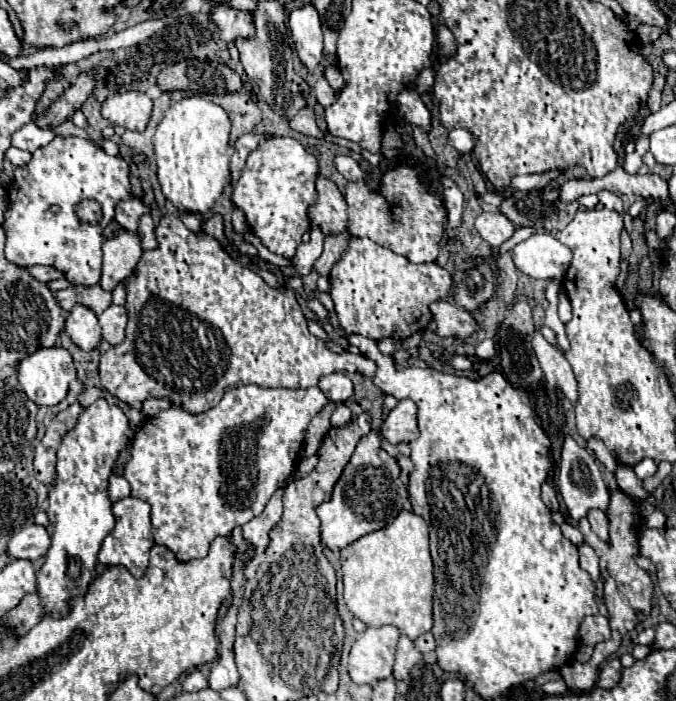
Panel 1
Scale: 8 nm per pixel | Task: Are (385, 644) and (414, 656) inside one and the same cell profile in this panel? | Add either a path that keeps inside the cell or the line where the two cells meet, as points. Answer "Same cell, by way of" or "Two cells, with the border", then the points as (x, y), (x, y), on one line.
Two cells, with the border (392, 677), (393, 668), (396, 660), (396, 649), (400, 637), (402, 635)

